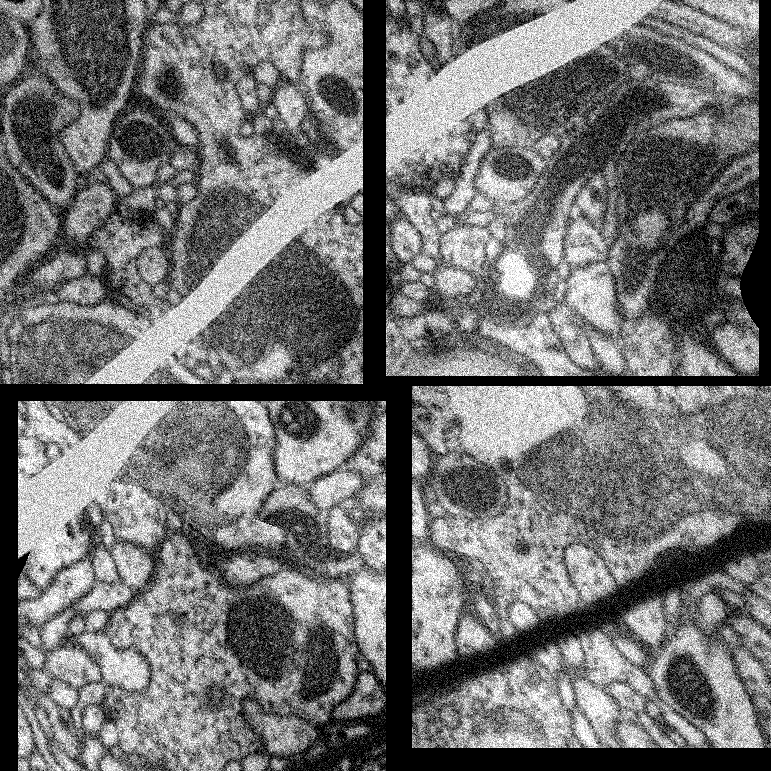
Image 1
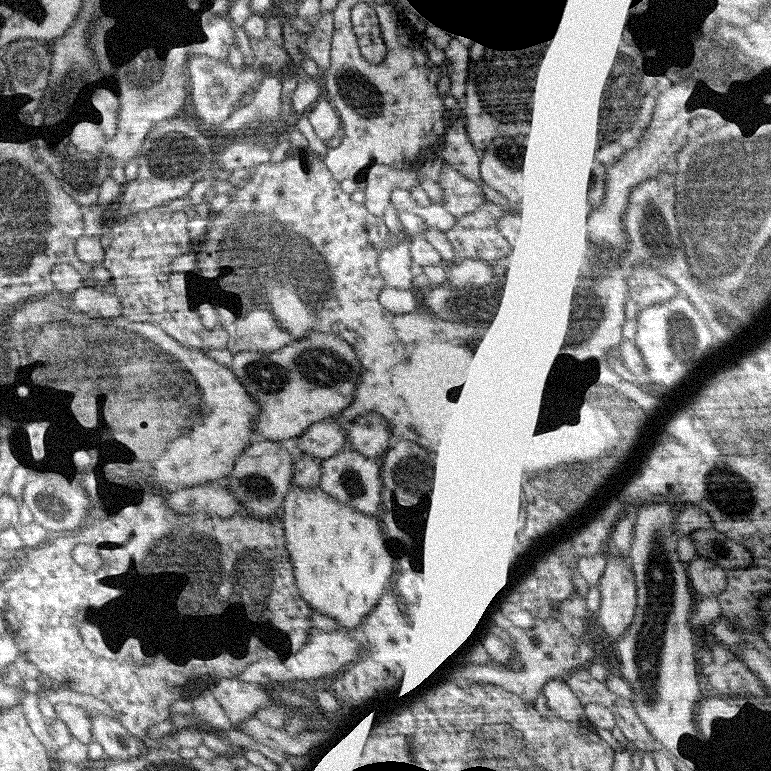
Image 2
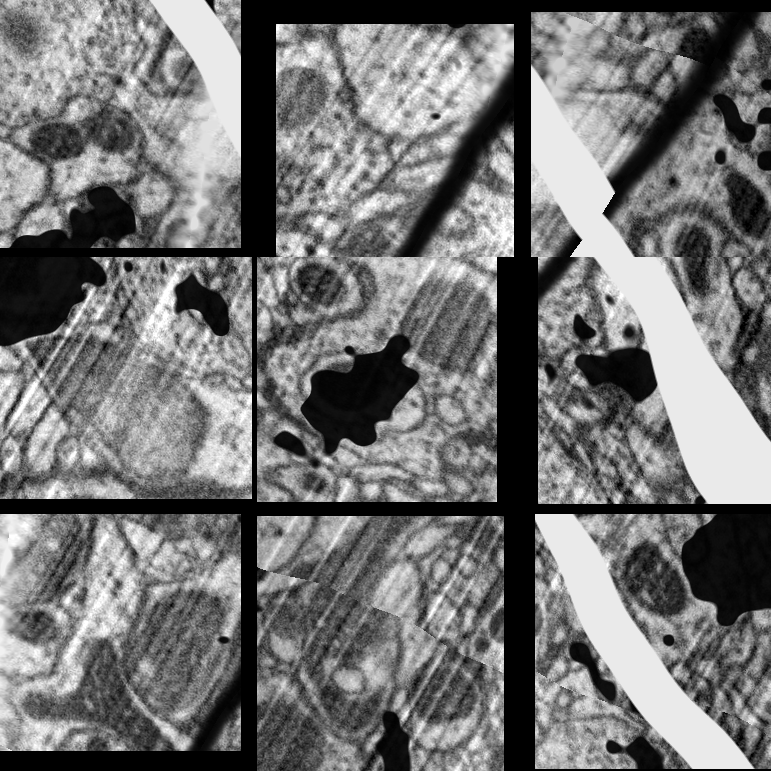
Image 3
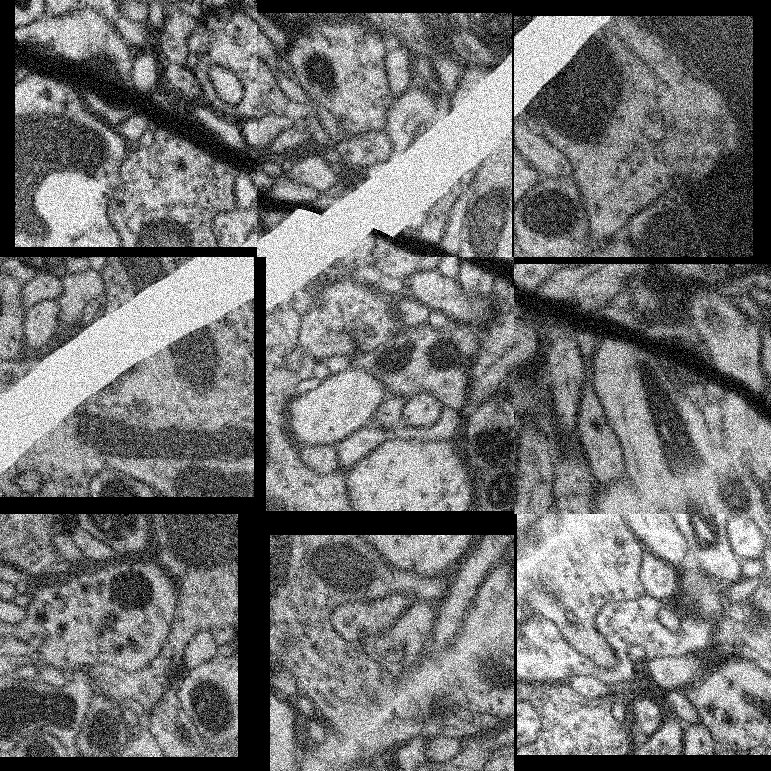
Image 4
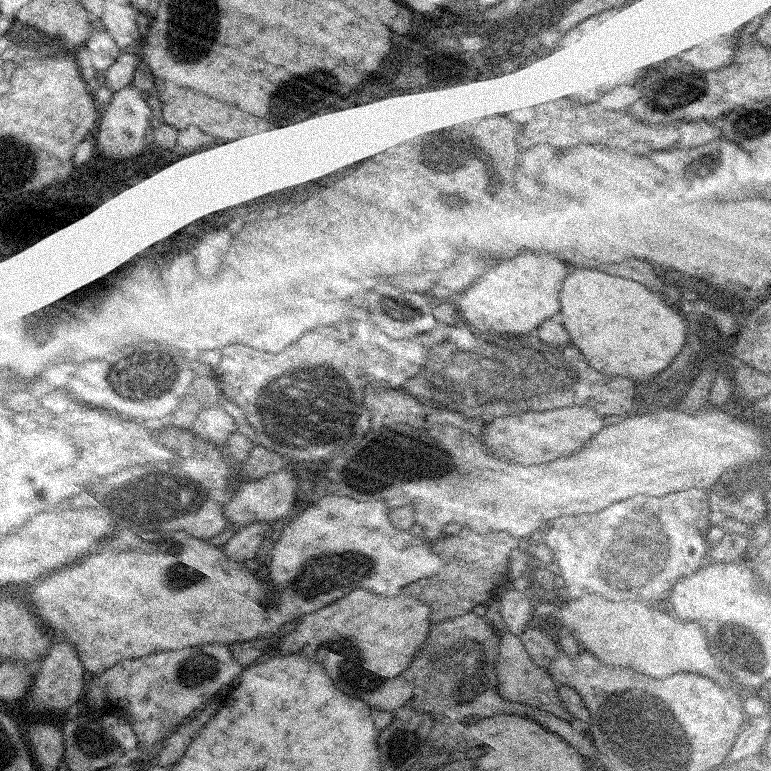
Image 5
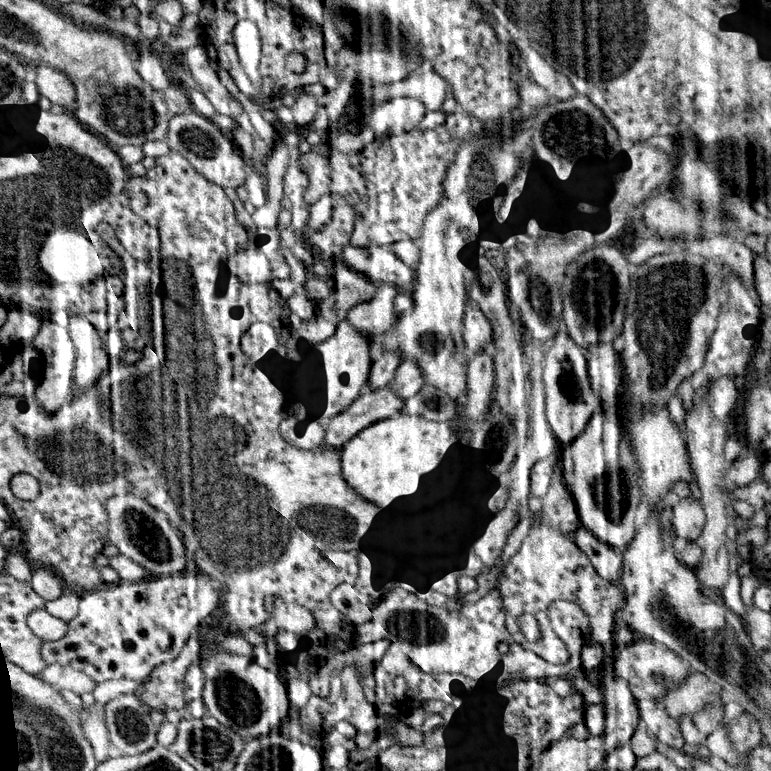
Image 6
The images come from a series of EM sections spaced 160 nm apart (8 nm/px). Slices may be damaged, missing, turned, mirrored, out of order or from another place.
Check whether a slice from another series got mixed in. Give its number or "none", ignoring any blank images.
5

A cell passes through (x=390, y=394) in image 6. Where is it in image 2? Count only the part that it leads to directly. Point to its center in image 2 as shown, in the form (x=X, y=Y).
(x=264, y=473)

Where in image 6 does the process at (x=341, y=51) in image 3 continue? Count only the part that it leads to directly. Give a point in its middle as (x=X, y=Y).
(x=406, y=465)

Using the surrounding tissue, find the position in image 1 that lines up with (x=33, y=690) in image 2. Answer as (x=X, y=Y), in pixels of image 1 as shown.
(x=121, y=766)

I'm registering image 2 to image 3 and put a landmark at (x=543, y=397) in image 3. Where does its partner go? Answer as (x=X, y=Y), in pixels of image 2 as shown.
(x=547, y=653)

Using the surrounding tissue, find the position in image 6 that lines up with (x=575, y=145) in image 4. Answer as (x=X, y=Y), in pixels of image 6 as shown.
(x=585, y=72)

